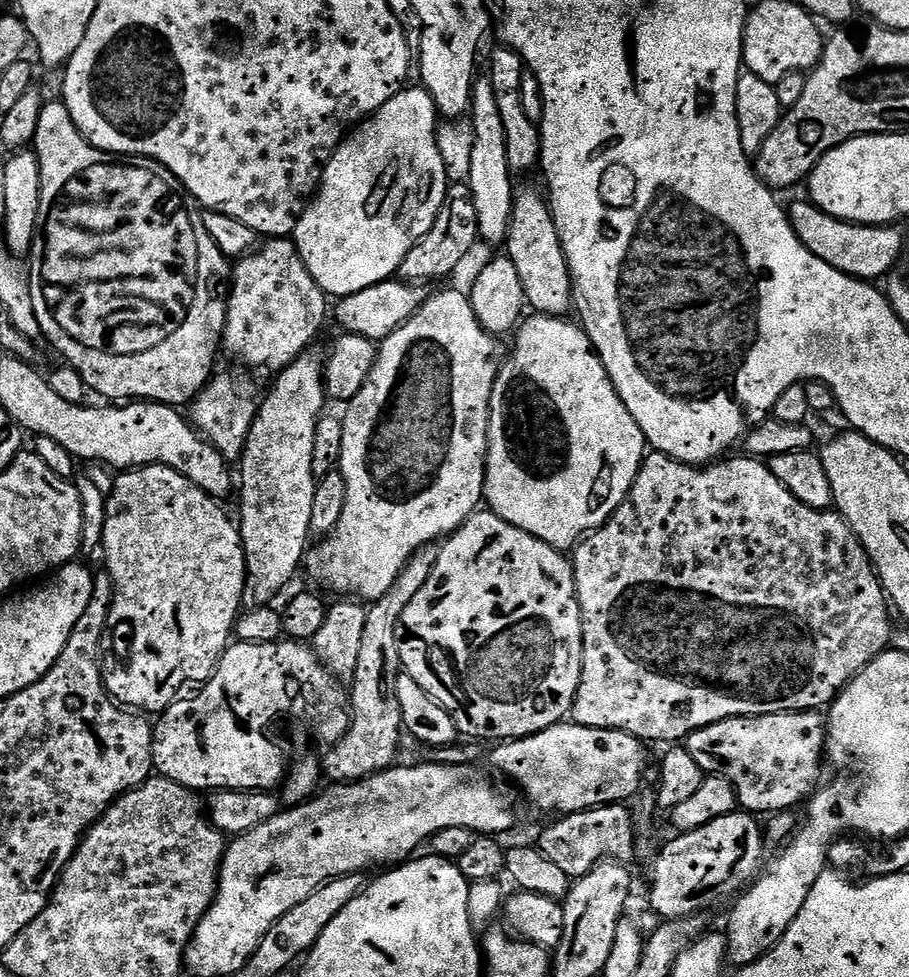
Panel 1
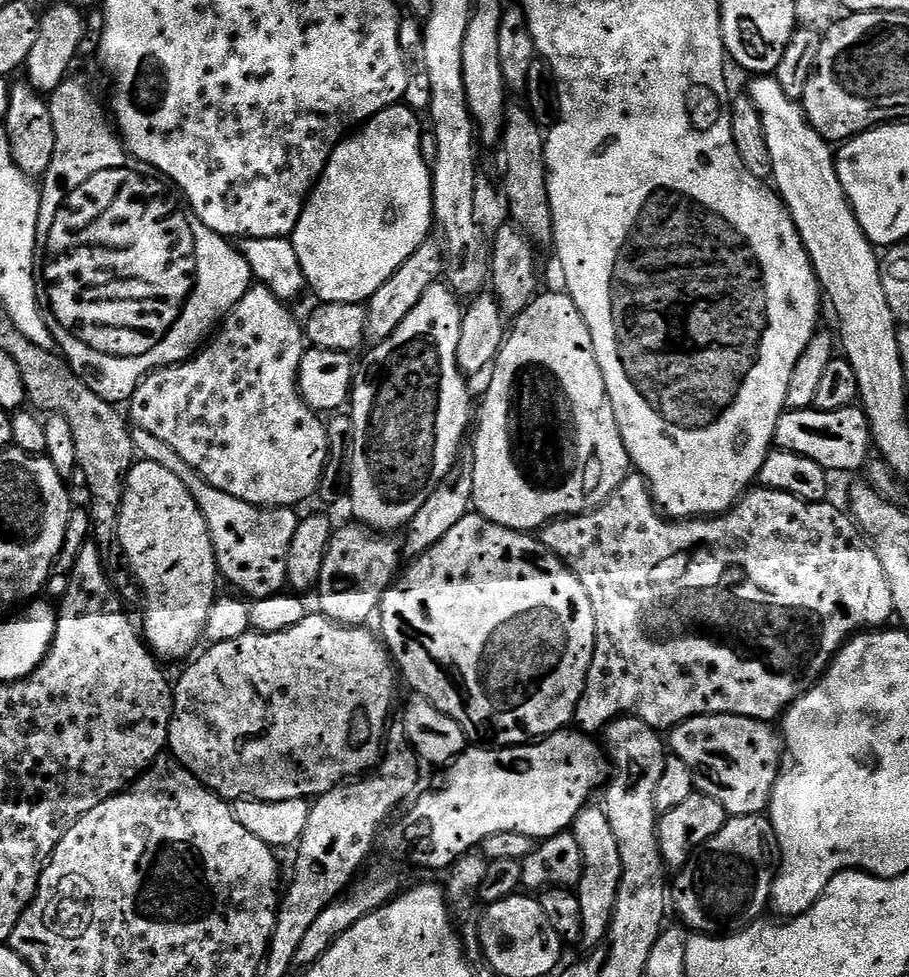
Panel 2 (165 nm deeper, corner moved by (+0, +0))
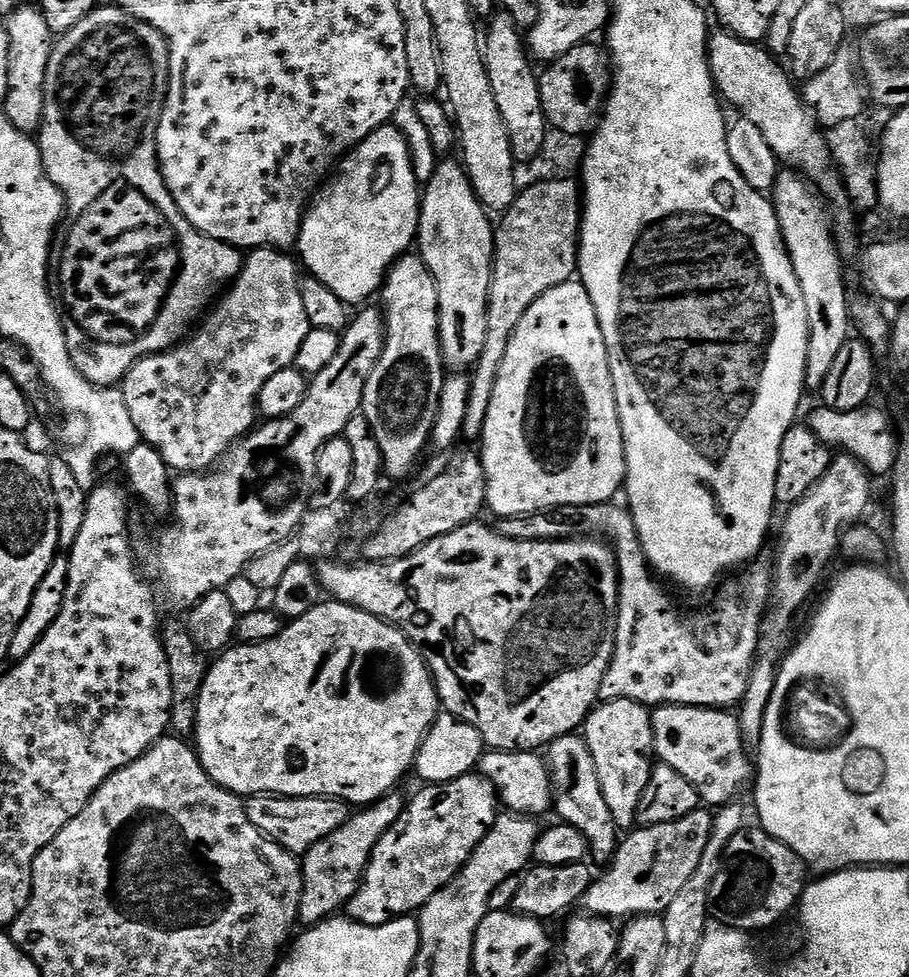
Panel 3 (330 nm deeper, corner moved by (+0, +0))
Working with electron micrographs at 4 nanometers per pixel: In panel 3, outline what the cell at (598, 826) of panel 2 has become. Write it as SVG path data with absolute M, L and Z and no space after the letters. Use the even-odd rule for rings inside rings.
M569 734L547 745L546 763L548 781L552 783L554 812L565 824L574 826L586 838L591 859L596 859L600 866L607 865L616 852L618 829L615 818L602 798L602 786L598 782L598 770L594 770L594 758L586 746L583 735Z

